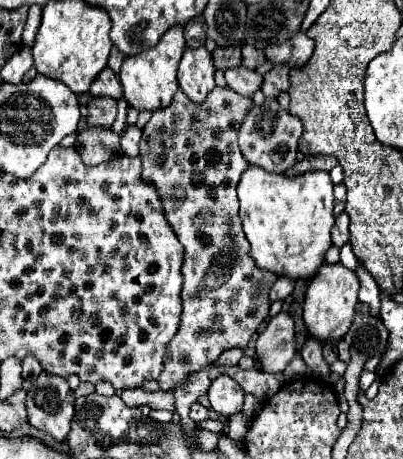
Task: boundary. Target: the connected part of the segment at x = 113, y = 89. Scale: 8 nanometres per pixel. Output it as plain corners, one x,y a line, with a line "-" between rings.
107,66
99,72
99,76
95,78
95,82
91,84
89,90
91,96
111,96
115,100
121,98
121,82
117,80
117,74

